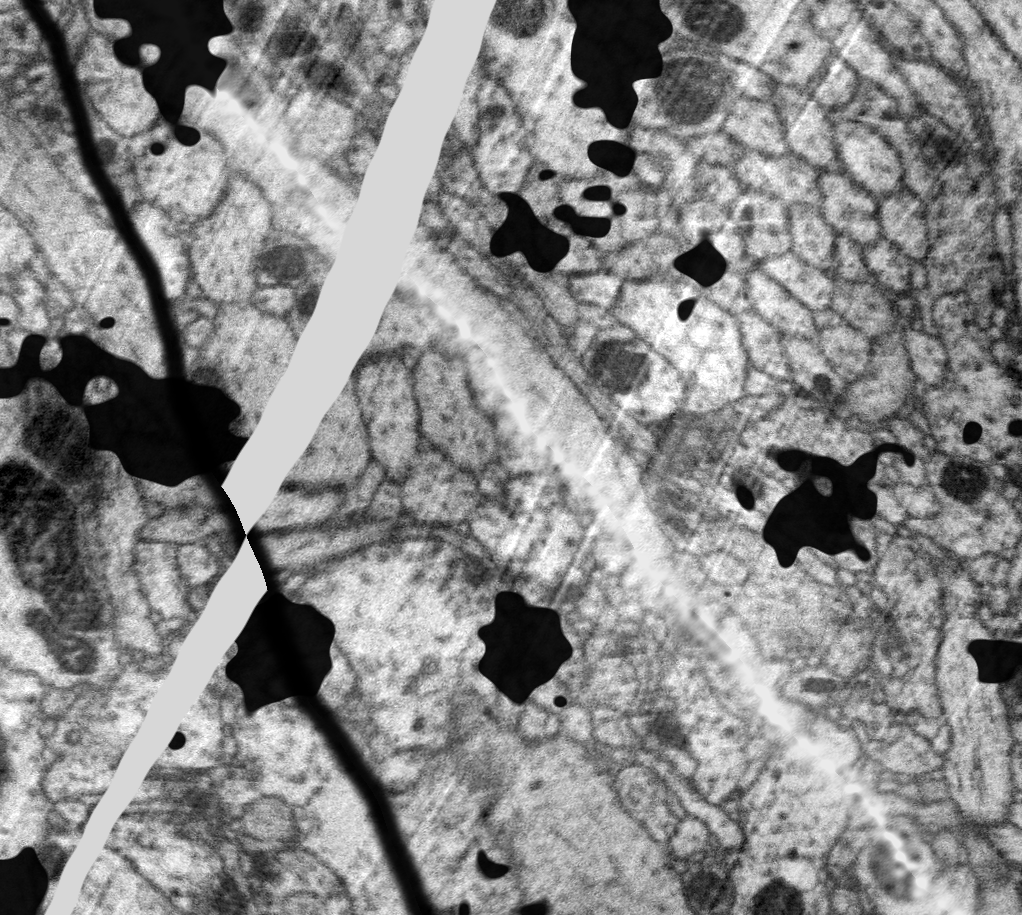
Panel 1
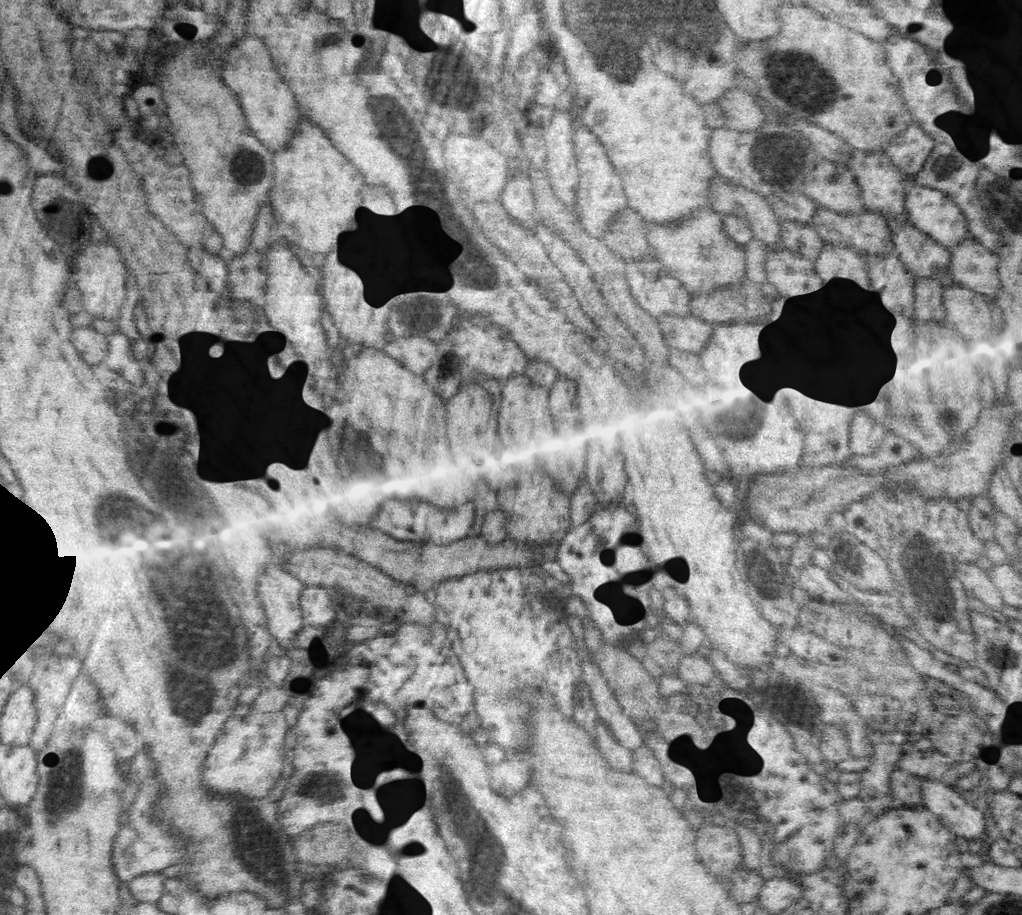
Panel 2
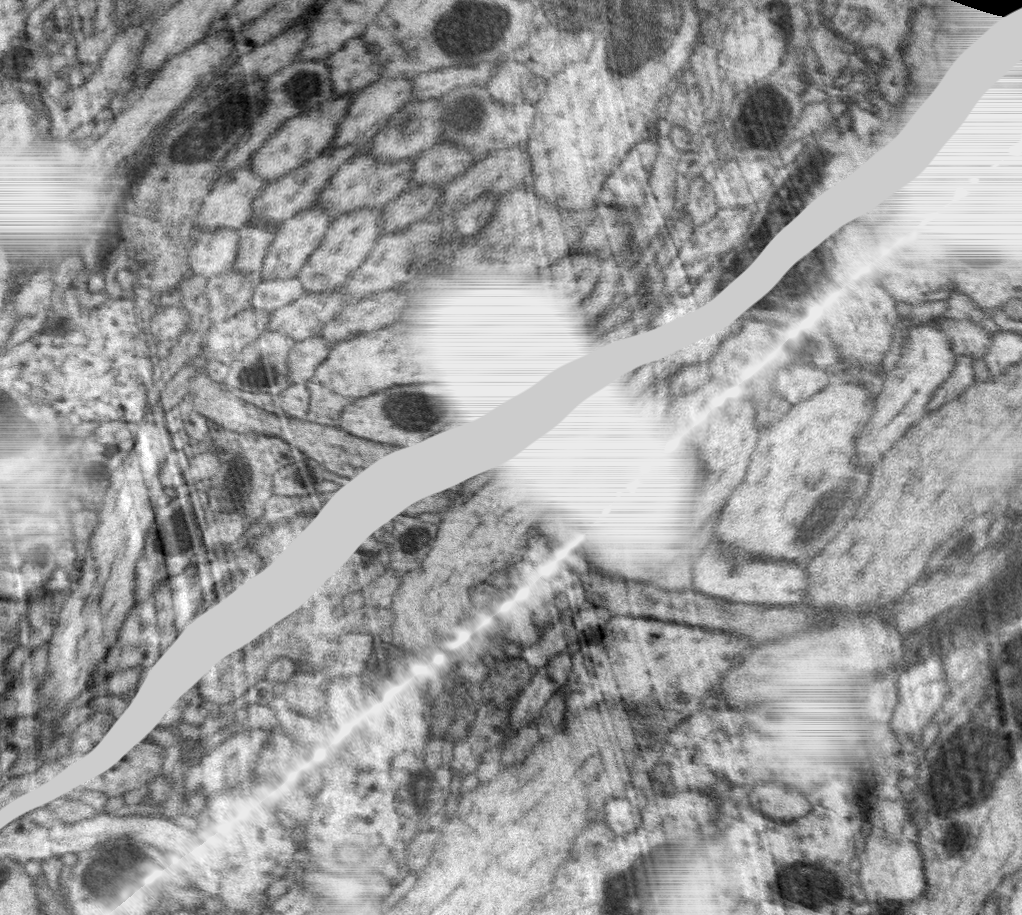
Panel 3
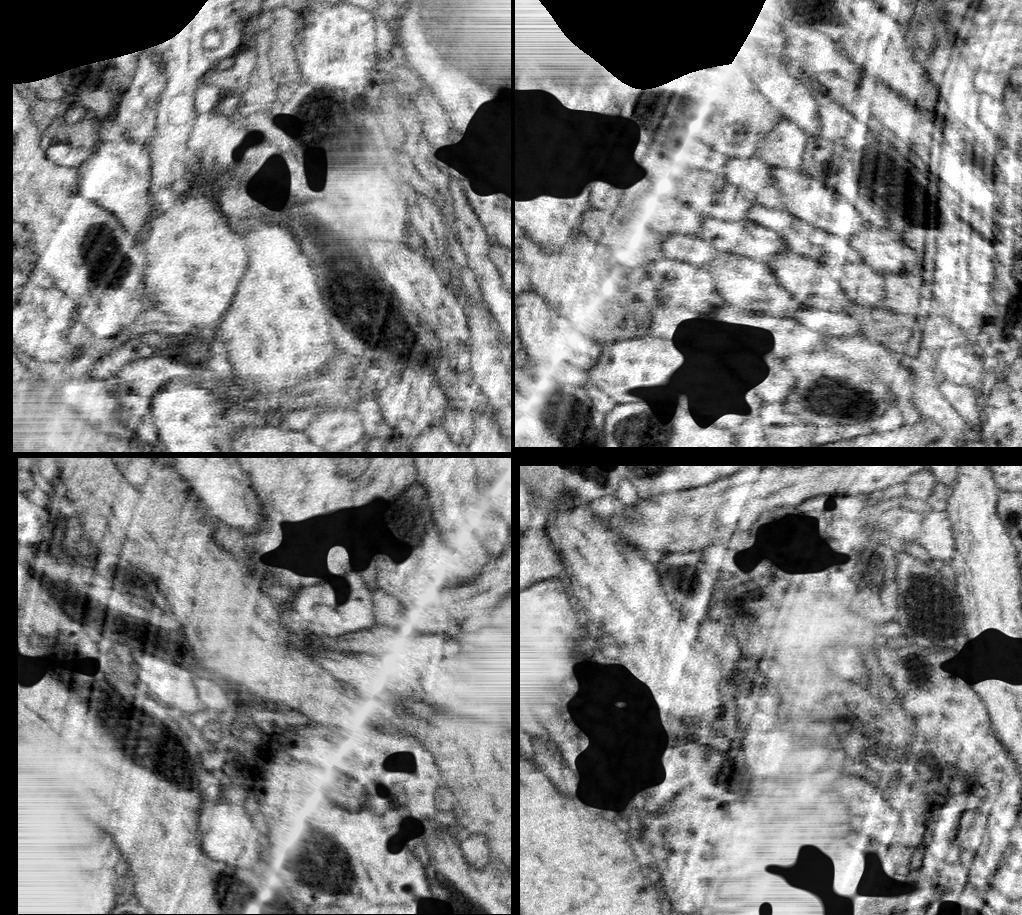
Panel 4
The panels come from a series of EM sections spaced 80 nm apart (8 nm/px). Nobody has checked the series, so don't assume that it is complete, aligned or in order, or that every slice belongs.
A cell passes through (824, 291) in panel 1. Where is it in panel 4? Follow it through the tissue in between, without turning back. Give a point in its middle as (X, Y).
(828, 324)

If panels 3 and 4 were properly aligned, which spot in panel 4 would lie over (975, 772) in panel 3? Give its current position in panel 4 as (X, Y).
(133, 740)

